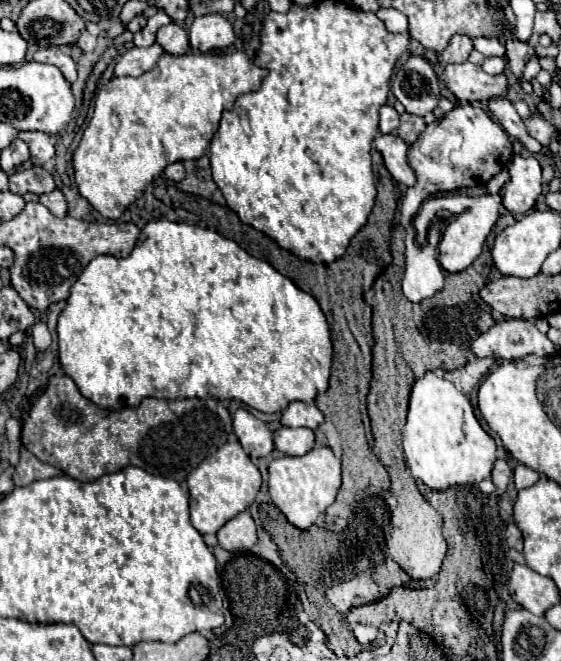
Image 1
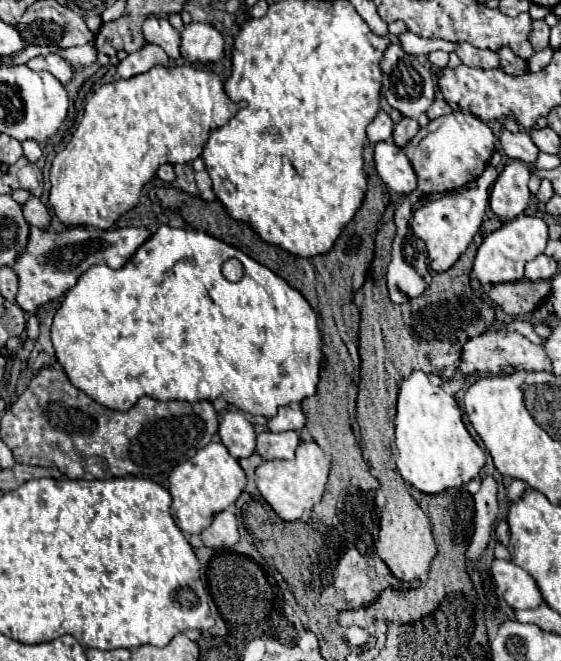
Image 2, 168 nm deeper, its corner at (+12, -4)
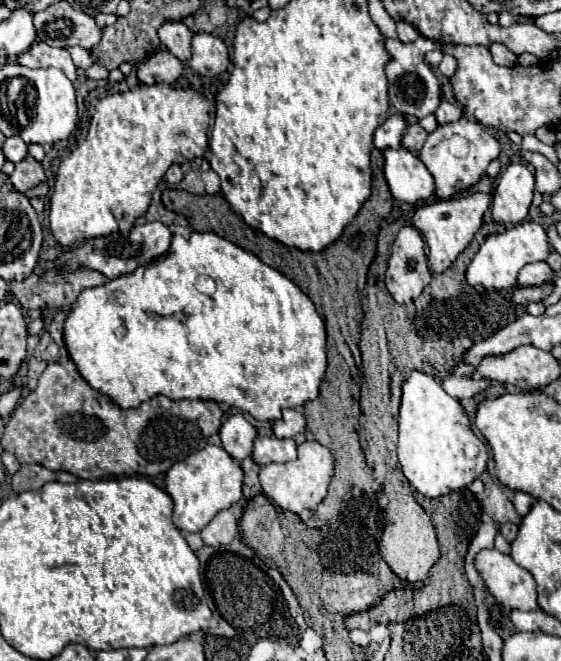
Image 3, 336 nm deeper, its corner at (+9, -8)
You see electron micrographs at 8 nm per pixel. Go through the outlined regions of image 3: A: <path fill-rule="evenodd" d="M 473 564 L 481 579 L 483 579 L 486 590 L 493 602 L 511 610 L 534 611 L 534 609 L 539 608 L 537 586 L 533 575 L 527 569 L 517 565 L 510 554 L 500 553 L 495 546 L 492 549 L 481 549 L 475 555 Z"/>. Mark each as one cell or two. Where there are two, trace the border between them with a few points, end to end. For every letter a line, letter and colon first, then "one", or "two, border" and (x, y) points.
A: one

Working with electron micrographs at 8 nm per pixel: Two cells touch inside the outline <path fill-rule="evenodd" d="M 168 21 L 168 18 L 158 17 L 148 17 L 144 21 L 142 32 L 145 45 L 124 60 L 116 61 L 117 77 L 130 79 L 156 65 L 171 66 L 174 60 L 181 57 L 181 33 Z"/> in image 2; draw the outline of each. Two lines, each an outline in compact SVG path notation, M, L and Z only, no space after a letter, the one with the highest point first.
M148 17L142 26L145 42L164 49L171 61L181 57L181 33L172 27L168 18Z
M145 42L141 49L134 50L120 62L116 61L116 73L119 78L130 79L130 77L146 73L156 65L171 66L172 63L164 49Z

